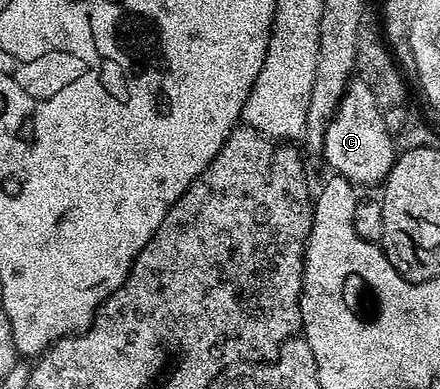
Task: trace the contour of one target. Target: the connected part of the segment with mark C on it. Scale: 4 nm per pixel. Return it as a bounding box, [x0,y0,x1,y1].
[321,80,396,187]

